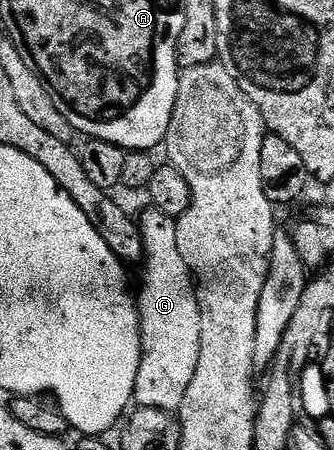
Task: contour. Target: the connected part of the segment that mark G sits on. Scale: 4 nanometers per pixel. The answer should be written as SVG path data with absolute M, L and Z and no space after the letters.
M148 209L143 219L138 220L139 232L143 238L145 262L143 284L137 287L137 306L139 308L139 332L141 333L141 365L137 369L134 402L141 407L152 407L172 413L178 412L189 381L197 373L197 357L201 357L201 309L195 296L195 281L191 278L185 257L177 250L176 220L172 216L154 209Z

